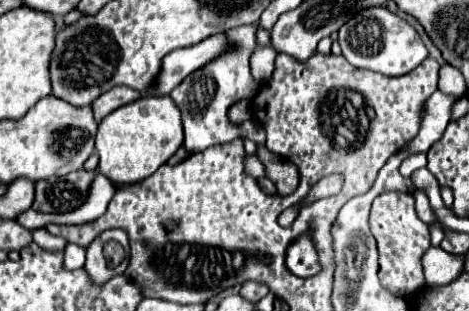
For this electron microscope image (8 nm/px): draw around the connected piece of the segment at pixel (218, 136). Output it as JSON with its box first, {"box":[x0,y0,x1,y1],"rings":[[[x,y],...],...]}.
{"box":[170,23,266,153],"rings":[[[258,23],[254,25],[240,25],[228,31],[228,35],[234,41],[234,49],[220,55],[206,67],[194,71],[190,77],[186,77],[178,87],[170,91],[170,97],[174,103],[178,103],[178,109],[182,113],[182,127],[184,127],[184,141],[188,153],[198,153],[208,149],[210,145],[216,143],[228,143],[234,139],[250,139],[254,143],[266,143],[266,131],[262,125],[256,121],[246,121],[246,123],[232,123],[228,119],[228,109],[240,101],[248,99],[256,93],[258,83],[250,75],[250,53],[256,49],[256,29]]]}

